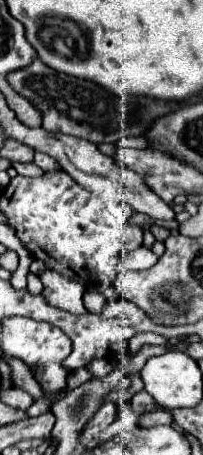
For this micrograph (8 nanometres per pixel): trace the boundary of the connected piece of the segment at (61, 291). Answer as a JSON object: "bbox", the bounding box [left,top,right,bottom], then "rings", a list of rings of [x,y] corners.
{"bbox":[39,271,83,315],"rings":[[[45,271],[43,275],[39,275],[41,283],[43,283],[43,297],[49,305],[67,311],[73,315],[83,315],[83,285],[77,285],[75,281],[69,281],[67,277],[57,277],[57,273],[49,273]]]}

